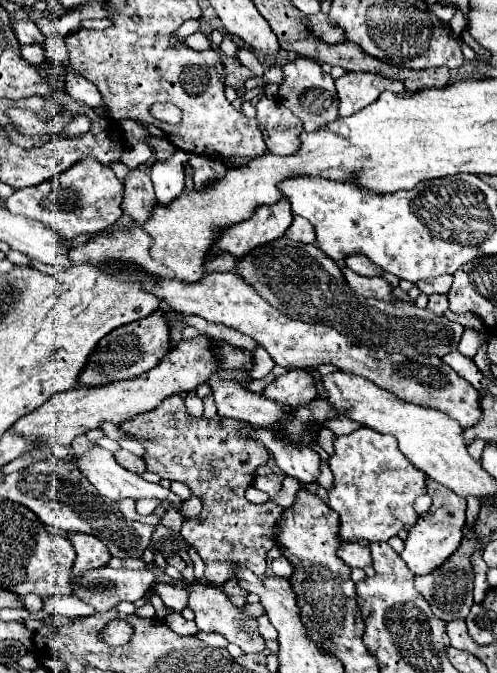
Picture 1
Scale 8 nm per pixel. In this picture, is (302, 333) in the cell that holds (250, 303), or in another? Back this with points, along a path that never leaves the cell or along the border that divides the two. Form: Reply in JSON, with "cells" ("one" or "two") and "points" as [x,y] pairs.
{"cells":"one","points":[[272,330]]}

